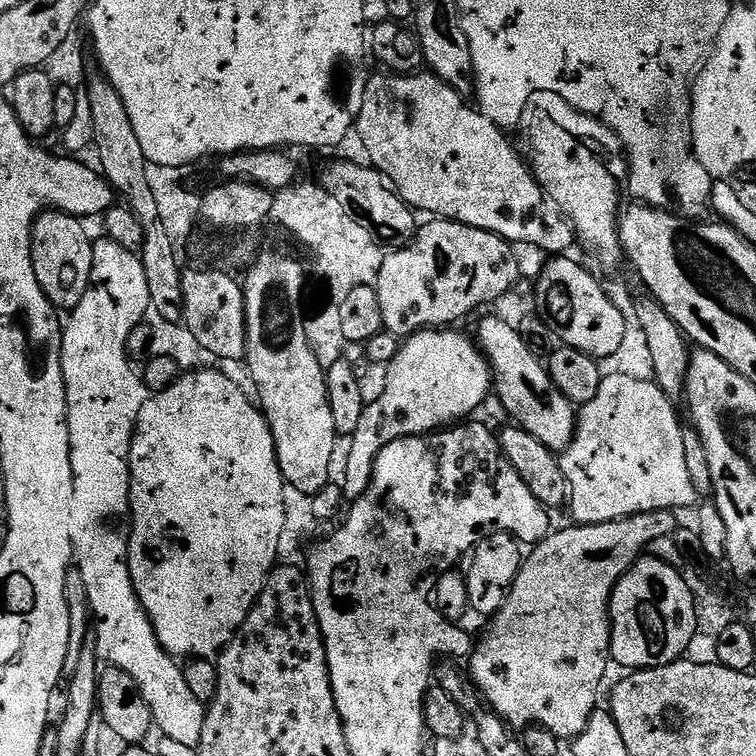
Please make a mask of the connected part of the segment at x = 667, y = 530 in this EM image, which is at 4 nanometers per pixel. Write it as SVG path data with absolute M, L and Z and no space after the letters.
M658 510L657 512L643 512L626 520L615 520L605 524L576 524L571 526L572 528L562 529L561 532L559 530L553 531L542 543L535 545L529 551L532 553L529 554L528 561L524 565L522 563L519 565L516 579L512 581L509 587L508 597L502 601L495 613L494 619L496 621L493 622L492 629L481 640L478 640L470 657L472 684L475 685L479 695L486 701L487 707L499 715L505 724L515 726L520 730L529 726L539 726L550 730L550 734L554 734L561 742L575 741L576 737L582 734L582 730L586 730L586 722L598 708L596 699L600 696L600 683L603 682L608 668L610 669L610 653L612 650L610 605L612 592L616 589L616 584L632 569L632 565L649 551L653 542L661 538L675 537L678 527L676 516L675 511Z

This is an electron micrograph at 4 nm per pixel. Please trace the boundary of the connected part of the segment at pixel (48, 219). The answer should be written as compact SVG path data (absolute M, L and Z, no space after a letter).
M48 210L32 227L32 272L38 278L38 286L57 310L71 310L82 302L86 290L92 284L93 237L88 237L84 224L75 215Z

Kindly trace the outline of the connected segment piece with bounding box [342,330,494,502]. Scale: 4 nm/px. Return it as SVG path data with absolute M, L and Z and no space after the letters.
M425 330L407 337L401 343L400 352L386 368L388 377L385 393L378 402L365 407L357 432L350 437L352 445L348 448L348 465L344 468L344 480L342 479L345 501L354 502L368 493L378 454L383 448L390 446L390 442L407 436L427 436L445 426L455 425L471 417L472 412L481 407L493 391L492 367L488 365L477 341L456 331L460 330Z

